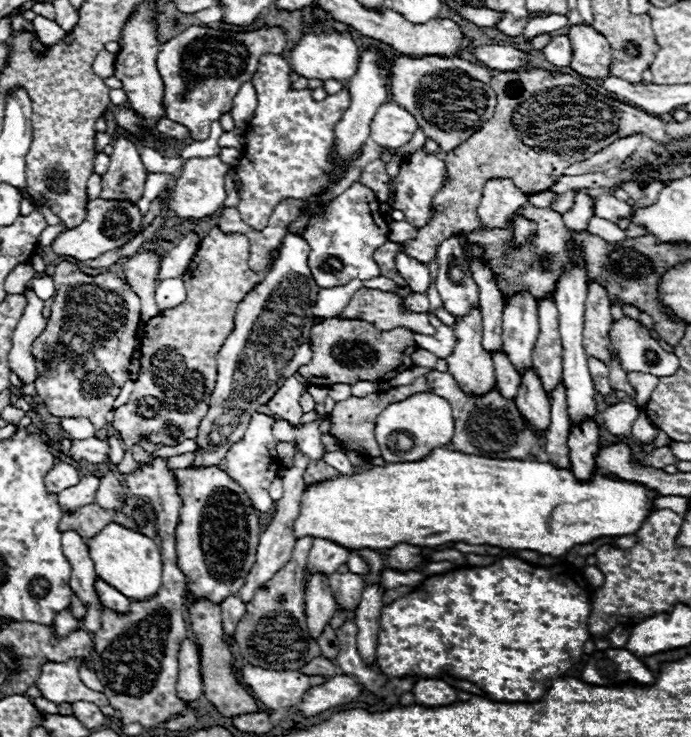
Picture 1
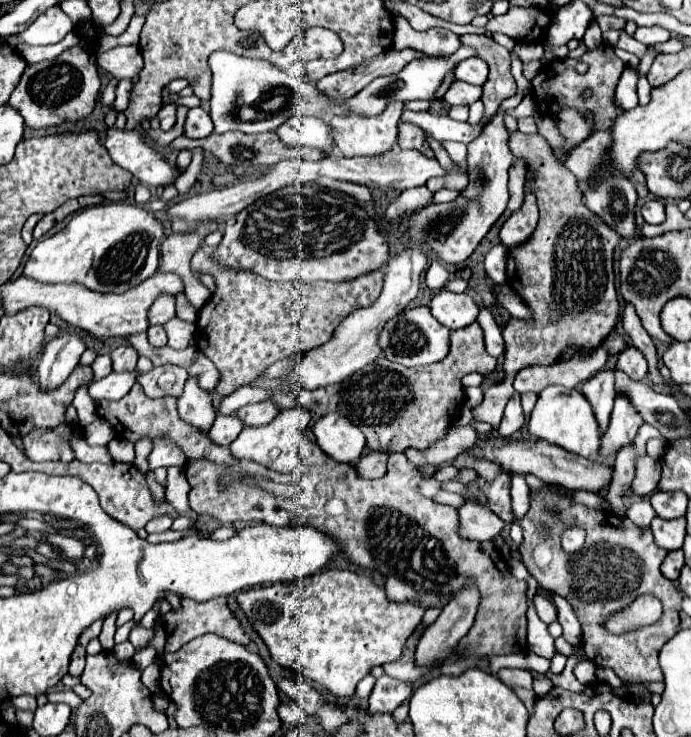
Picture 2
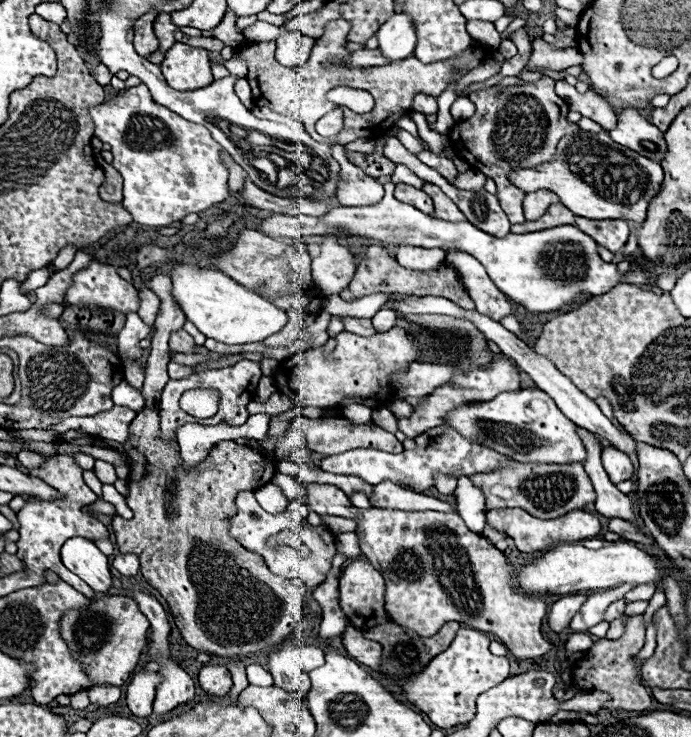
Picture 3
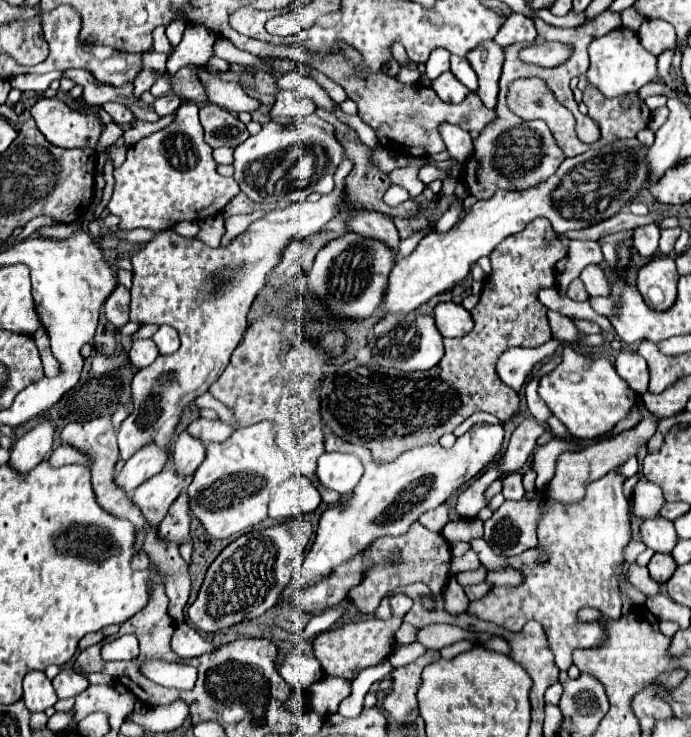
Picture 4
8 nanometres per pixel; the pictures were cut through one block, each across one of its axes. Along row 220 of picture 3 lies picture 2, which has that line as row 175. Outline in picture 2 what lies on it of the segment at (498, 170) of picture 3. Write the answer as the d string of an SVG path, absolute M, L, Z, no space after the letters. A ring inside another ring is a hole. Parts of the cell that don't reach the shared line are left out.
M516 160L510 168L510 180L508 180L508 210L516 212L524 204L524 162Z

